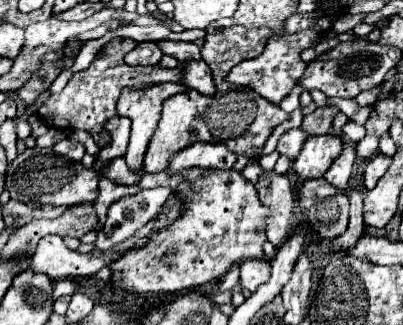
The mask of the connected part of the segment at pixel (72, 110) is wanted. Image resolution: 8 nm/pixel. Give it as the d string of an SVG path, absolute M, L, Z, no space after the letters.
M116 37L116 39L108 41L100 49L100 57L94 59L88 69L74 73L72 79L68 81L68 85L62 89L62 93L50 95L42 103L42 107L38 109L38 115L42 119L46 119L50 127L66 127L66 129L74 129L74 131L84 129L94 137L94 141L100 147L108 145L110 133L104 129L104 125L108 123L108 119L112 119L116 115L116 103L118 103L124 87L144 89L144 87L156 85L156 83L168 83L168 81L180 83L182 81L182 67L164 69L160 65L150 65L150 67L126 65L124 55L130 53L136 45L138 45L138 41L126 39L126 37Z

